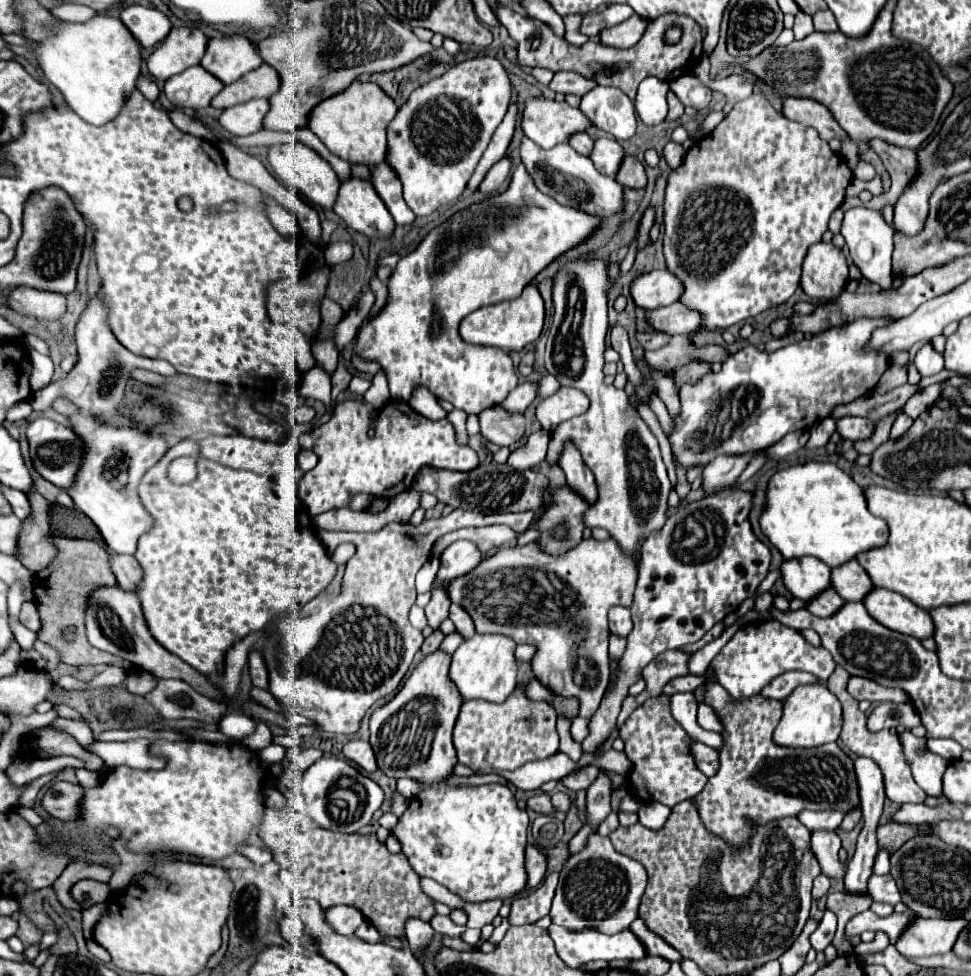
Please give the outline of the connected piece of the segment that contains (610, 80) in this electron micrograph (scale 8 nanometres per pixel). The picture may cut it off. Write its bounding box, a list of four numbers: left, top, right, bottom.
[496,9,704,99]

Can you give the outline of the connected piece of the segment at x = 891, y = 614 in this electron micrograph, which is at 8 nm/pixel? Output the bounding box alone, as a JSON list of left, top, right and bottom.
[864,587,934,639]

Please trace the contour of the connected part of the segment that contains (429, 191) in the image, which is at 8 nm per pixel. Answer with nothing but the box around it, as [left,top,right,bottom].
[386,57,512,217]

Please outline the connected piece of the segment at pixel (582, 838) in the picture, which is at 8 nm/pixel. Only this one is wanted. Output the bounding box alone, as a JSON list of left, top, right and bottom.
[568,825,596,855]

